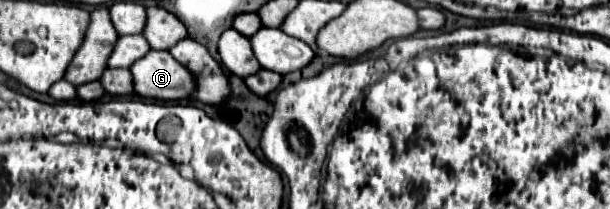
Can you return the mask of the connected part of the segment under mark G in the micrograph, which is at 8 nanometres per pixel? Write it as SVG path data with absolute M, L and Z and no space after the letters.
M149 51L129 67L133 75L133 91L141 97L175 101L187 99L193 89L193 77L169 51Z

